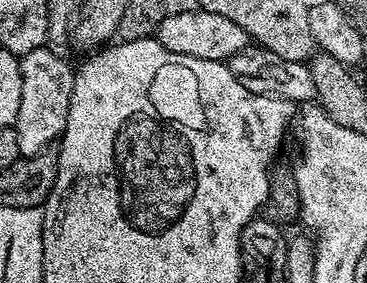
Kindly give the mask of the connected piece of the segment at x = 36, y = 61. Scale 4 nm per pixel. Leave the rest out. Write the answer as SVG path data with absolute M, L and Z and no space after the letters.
M43 46L32 50L28 55L21 57L19 66L20 78L20 106L16 127L18 129L18 141L20 142L20 157L35 156L47 151L61 137L68 122L68 110L72 102L72 90L74 89L74 72L68 65L62 64L62 60L49 47Z

